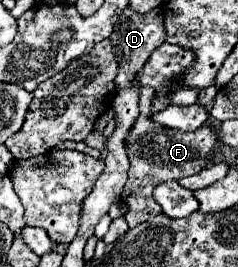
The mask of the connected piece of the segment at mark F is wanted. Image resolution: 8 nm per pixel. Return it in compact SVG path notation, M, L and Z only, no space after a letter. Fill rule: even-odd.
M140 88L140 100L138 100L140 116L126 138L126 154L130 158L130 168L128 168L128 182L124 186L122 200L128 206L128 214L124 218L130 228L136 228L138 224L144 224L146 220L162 212L160 204L152 196L158 184L168 182L168 180L180 180L188 174L208 168L210 164L214 164L214 158L218 156L220 144L222 144L216 130L210 126L200 126L194 132L182 132L182 130L160 126L158 122L150 120L152 96L154 96L153 88Z

